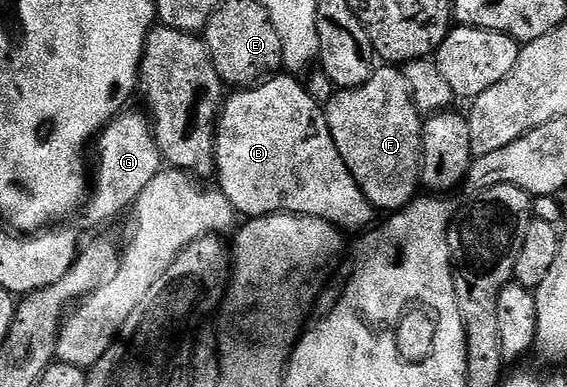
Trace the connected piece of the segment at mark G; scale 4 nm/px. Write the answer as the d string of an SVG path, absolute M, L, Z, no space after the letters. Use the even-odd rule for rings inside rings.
M122 111L101 130L95 141L95 149L97 145L97 174L94 172L91 177L91 192L87 197L87 204L84 206L83 214L93 225L105 225L108 221L113 221L121 212L128 210L137 204L139 195L143 195L143 191L147 187L147 183L151 183L151 179L155 179L155 175L159 175L163 168L163 160L161 157L159 144L156 142L156 136L153 133L153 123L144 112L129 113L130 111Z

